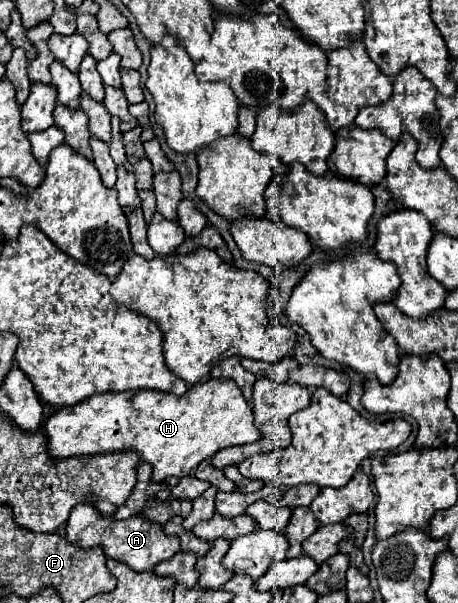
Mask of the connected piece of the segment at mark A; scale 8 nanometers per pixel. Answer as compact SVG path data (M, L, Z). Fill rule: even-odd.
M89 502L77 504L77 508L73 508L73 512L69 516L65 534L67 534L69 542L79 546L79 548L103 546L103 550L109 558L121 560L137 572L153 570L159 562L169 560L173 554L179 552L179 538L177 536L165 536L163 524L151 522L151 520L143 518L141 514L135 514L127 520L113 520L113 518L115 516L101 516L99 510Z

